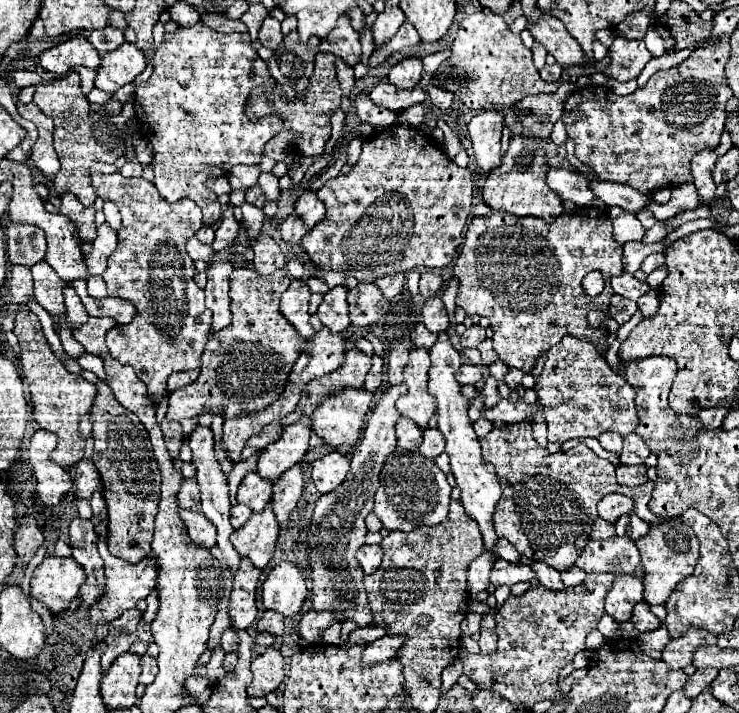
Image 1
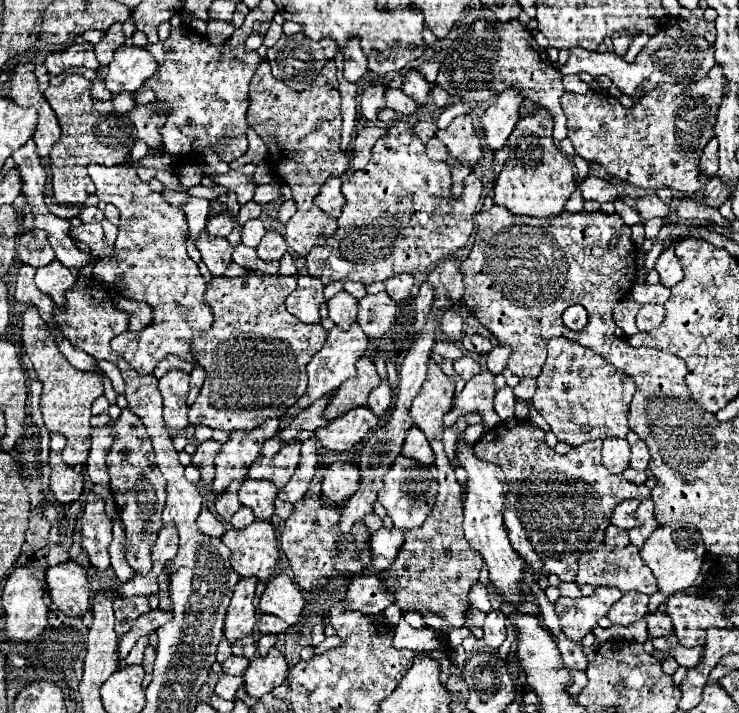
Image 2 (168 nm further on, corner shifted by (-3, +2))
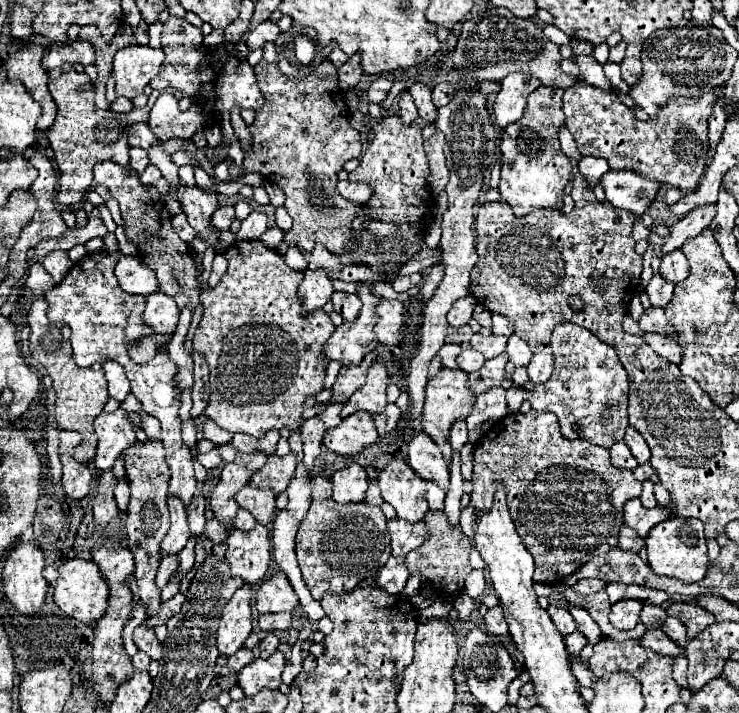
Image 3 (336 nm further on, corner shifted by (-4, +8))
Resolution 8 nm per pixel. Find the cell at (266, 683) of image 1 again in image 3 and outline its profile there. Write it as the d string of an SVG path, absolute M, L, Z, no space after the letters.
M275 651L269 659L255 659L237 675L239 687L245 691L247 697L257 695L263 687L279 689L283 669L285 669L285 657L281 651Z

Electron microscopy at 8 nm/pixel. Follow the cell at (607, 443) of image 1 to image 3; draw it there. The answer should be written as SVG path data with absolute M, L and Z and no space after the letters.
M617 441L609 449L609 453L611 453L611 463L615 467L621 467L621 469L635 469L637 467L637 459L633 459L633 455L631 455L625 441Z

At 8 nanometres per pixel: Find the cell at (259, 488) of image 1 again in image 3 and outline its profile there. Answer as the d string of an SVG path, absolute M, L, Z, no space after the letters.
M245 485L239 493L237 493L237 503L239 507L251 511L251 515L263 523L269 525L277 513L275 507L275 493L265 489L265 487L253 487L253 485Z

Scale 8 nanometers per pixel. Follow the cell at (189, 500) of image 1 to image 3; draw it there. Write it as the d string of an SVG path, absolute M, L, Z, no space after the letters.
M211 449L209 453L199 453L195 459L197 459L205 469L213 469L213 467L217 467L217 465L221 463L221 457L219 457L217 449Z

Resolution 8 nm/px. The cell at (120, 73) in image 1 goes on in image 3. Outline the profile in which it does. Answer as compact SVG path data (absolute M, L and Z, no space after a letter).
M129 45L119 49L113 61L115 93L127 99L141 95L145 85L157 75L163 59L163 49L153 49L147 45Z

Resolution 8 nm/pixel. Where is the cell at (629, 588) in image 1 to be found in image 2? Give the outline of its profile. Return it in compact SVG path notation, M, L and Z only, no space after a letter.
M628 591L622 595L620 601L612 605L612 609L608 611L608 619L612 621L612 625L630 627L632 623L640 621L646 613L648 613L648 595Z

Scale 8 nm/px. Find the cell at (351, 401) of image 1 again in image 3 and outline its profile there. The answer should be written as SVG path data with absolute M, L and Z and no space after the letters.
M357 411L349 417L345 417L337 427L327 429L323 443L327 445L327 449L331 449L339 455L355 455L365 445L375 443L377 437L379 435L377 435L371 413Z

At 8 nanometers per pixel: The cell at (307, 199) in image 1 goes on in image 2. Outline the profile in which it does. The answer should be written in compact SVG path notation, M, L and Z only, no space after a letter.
M332 177L332 179L328 179L328 181L322 185L320 193L316 195L316 205L318 205L324 213L328 213L330 217L334 217L334 219L340 217L342 207L344 207L344 195L342 195L342 191L340 191L340 185L342 185L340 177Z

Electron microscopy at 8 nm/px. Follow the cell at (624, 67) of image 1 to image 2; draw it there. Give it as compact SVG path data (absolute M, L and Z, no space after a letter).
M672 25L660 33L656 33L654 37L650 37L650 41L646 43L646 47L638 53L634 63L626 63L622 57L618 57L616 53L596 53L596 51L586 51L586 49L570 49L570 59L566 65L560 67L562 75L570 75L570 73L590 73L594 77L598 75L606 75L612 79L612 83L624 93L628 95L634 103L640 101L646 93L650 93L658 83L678 83L678 85L688 85L692 81L700 81L708 75L708 71L712 69L712 65L716 65L714 61L714 51L712 51L712 43L708 43L704 37L700 35L690 35L684 33L678 25Z

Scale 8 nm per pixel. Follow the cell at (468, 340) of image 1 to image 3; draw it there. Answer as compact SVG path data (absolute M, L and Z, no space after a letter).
M475 333L469 343L471 343L471 347L475 351L483 353L485 359L493 359L493 357L497 357L497 355L503 353L505 343L507 343L507 337L495 337L495 335L487 335L485 337L481 333Z

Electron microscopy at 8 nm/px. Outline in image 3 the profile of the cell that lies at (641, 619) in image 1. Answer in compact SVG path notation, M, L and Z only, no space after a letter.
M667 617L667 619L665 619L665 623L661 625L661 629L665 631L665 635L667 635L669 639L673 639L677 645L685 647L685 643L687 643L685 625L681 625L681 623L679 623L675 617Z

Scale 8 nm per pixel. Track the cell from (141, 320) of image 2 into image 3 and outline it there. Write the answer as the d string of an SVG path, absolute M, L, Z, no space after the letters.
M151 293L145 297L145 311L143 311L143 321L149 325L155 333L159 331L175 331L177 327L177 305L171 297L161 295L161 293Z

